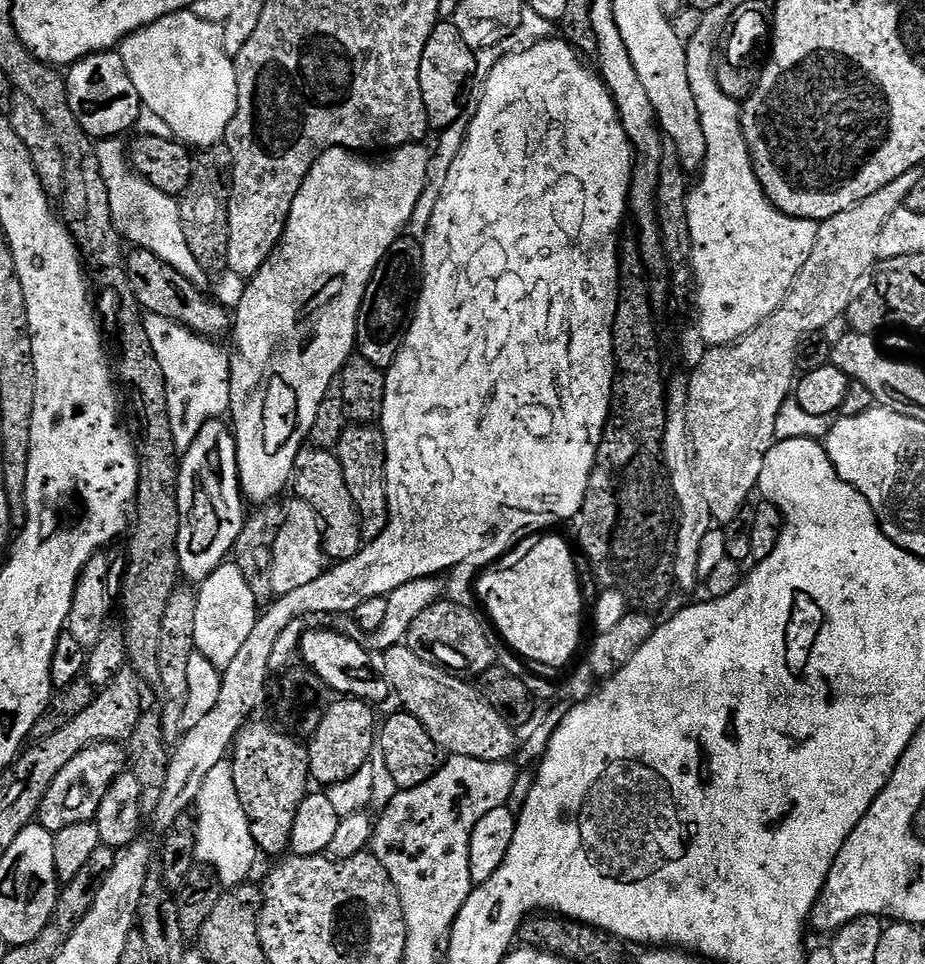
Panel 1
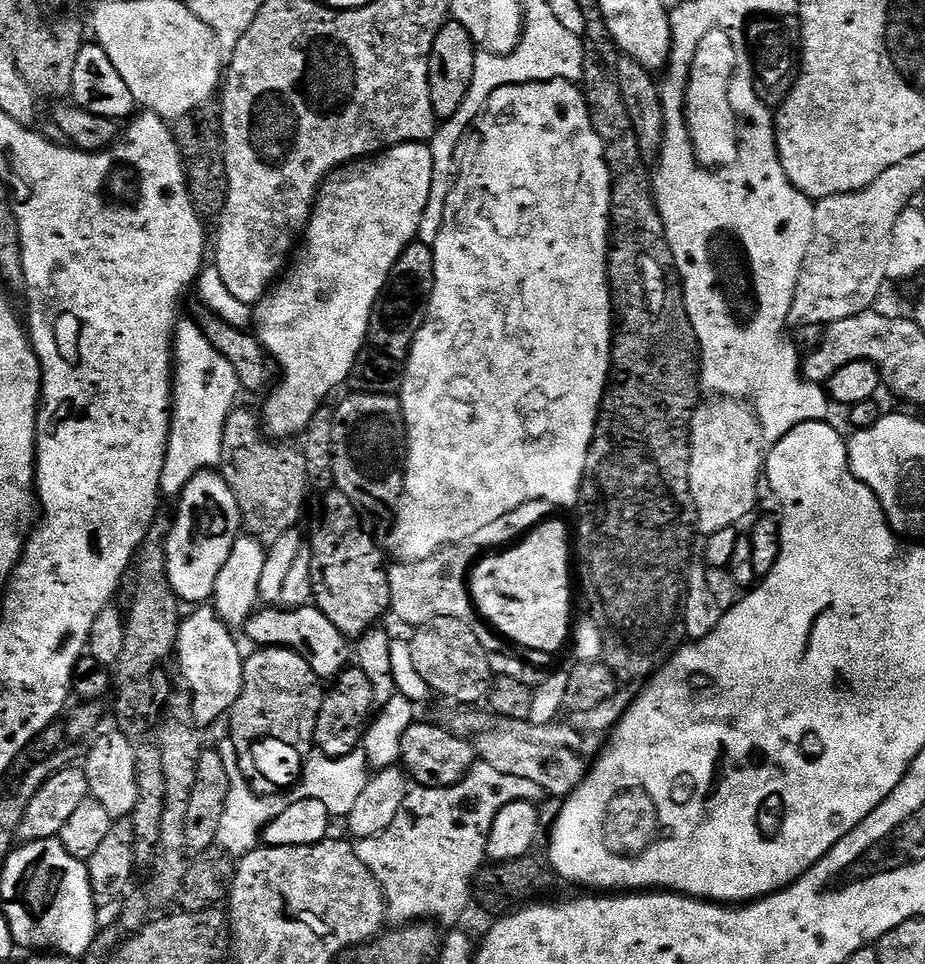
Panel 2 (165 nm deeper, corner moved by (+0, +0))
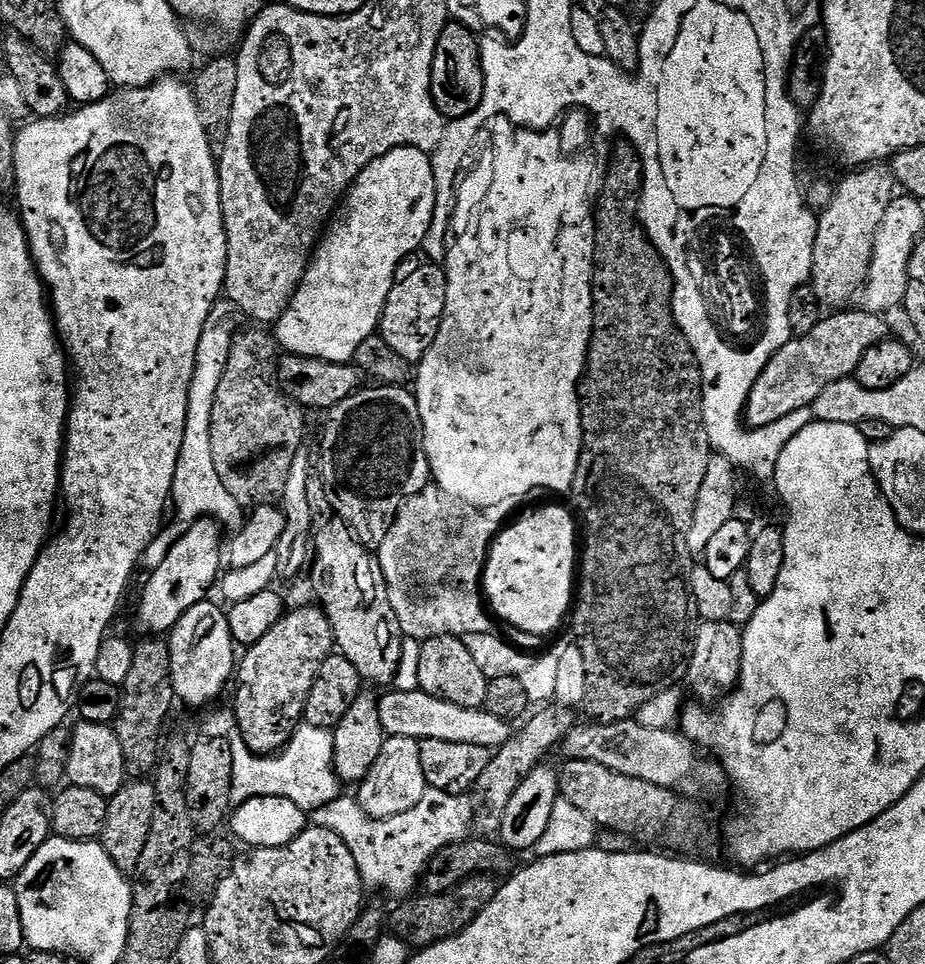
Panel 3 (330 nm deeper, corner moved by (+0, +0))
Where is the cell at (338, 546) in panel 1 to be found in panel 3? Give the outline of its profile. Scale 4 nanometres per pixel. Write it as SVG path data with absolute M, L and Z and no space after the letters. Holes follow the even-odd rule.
M336 518L315 533L314 559L310 564L310 572L311 570L316 592L320 595L318 604L328 616L332 638L339 655L354 662L354 670L358 670L361 681L388 684L384 686L395 685L392 683L395 682L396 675L400 672L400 663L404 660L405 641L402 639L398 618L388 601L388 587L380 569L379 559L352 535L351 528L343 520Z

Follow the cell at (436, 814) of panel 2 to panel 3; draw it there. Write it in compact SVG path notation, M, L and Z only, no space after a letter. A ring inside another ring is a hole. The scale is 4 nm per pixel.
M429 790L422 802L406 810L406 814L394 814L379 820L362 810L355 795L341 794L334 802L315 809L310 820L315 827L330 830L346 842L350 854L354 854L354 862L358 862L365 885L372 887L373 884L392 896L400 896L396 898L408 898L417 891L424 873L428 871L428 864L442 849L469 839L471 832L468 831L476 816L470 797L468 794L455 796L449 792Z

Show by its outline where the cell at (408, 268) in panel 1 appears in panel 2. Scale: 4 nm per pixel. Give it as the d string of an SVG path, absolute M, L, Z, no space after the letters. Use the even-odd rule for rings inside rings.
M419 242L408 245L407 250L398 258L394 270L390 270L388 281L384 289L380 291L380 297L374 302L370 322L368 323L367 343L378 351L386 353L390 359L403 362L408 359L408 351L412 348L414 338L422 326L422 322L428 313L428 303L434 290L434 254L431 247Z

